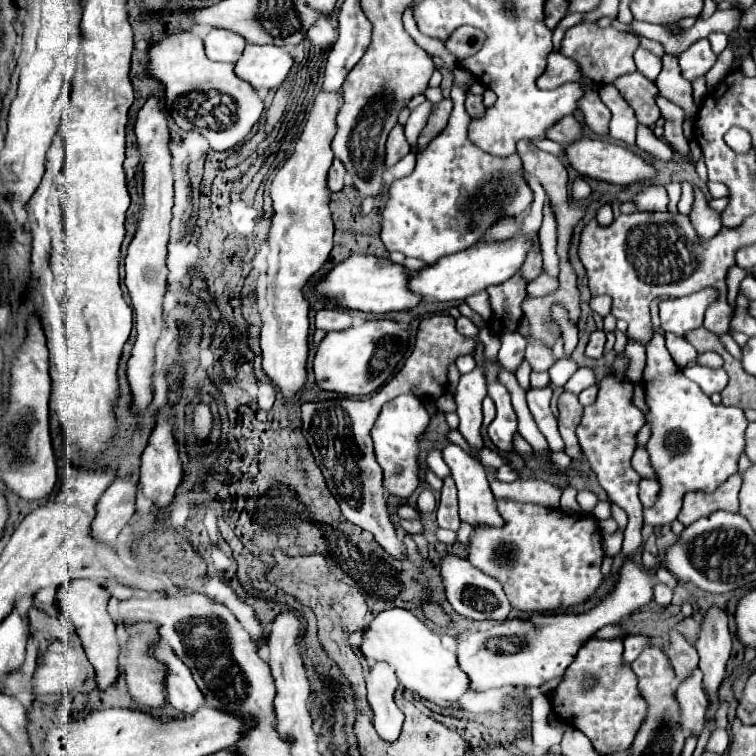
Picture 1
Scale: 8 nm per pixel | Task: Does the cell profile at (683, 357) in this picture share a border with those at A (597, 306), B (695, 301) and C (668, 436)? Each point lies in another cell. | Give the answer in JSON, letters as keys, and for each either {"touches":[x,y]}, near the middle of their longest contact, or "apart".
{"A":"apart","B":{"touches":[675,332]},"C":{"touches":[670,354]}}

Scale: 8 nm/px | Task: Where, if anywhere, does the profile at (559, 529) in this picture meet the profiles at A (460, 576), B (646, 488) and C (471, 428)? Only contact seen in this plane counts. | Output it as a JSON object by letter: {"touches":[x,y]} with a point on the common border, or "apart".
{"A":{"touches":[493,577]},"B":"apart","C":"apart"}

